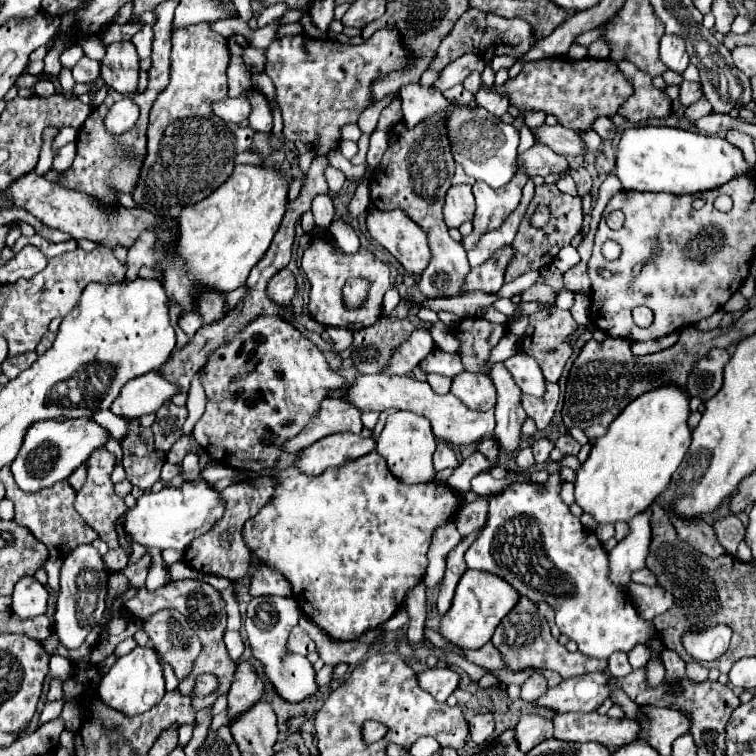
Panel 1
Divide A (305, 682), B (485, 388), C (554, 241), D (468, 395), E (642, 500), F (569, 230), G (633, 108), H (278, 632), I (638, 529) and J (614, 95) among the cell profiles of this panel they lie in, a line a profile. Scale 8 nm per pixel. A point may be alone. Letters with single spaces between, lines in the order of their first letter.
A H
B D
C F
E
G
I
J

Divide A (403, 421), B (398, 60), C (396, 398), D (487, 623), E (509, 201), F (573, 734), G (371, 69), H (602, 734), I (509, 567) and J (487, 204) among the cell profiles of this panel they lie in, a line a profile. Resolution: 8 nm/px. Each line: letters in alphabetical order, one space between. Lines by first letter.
A
B G
C
D
E J
F H
I

